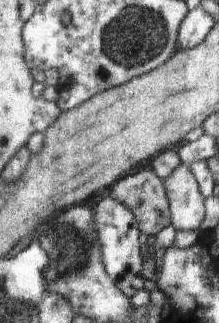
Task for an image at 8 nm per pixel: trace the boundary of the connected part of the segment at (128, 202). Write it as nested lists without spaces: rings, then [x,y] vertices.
[[[150,168],[117,180],[110,188],[110,196],[132,211],[138,218],[140,232],[146,236],[156,236],[171,224],[163,180]]]

